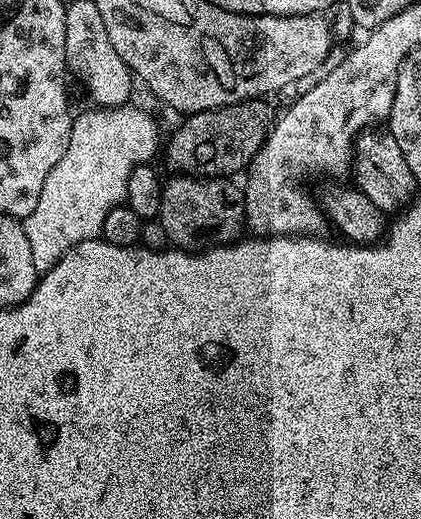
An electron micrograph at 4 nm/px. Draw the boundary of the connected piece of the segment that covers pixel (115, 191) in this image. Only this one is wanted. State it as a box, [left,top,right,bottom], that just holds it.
[23,105,157,272]

